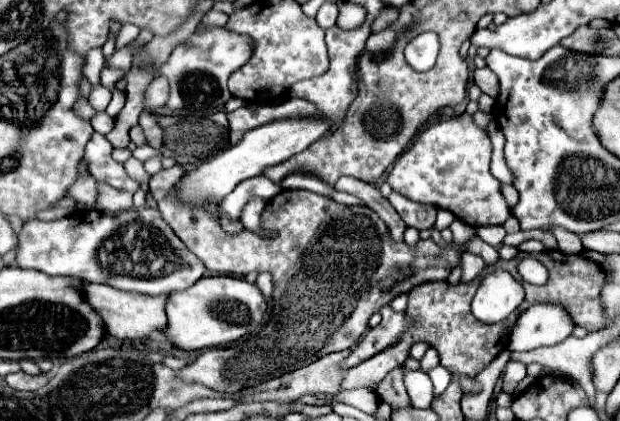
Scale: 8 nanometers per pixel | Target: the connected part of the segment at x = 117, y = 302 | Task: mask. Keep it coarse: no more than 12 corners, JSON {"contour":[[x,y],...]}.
{"contour":[[88,283],[108,335],[146,339],[166,329],[168,295]]}

